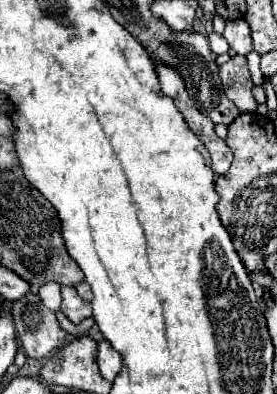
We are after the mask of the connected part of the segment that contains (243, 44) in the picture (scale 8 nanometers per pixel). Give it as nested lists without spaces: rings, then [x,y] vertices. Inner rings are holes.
[[[245,19],[227,21],[223,37],[227,39],[229,47],[235,49],[239,55],[249,55],[253,51],[253,47],[251,47],[251,31],[249,31]]]

